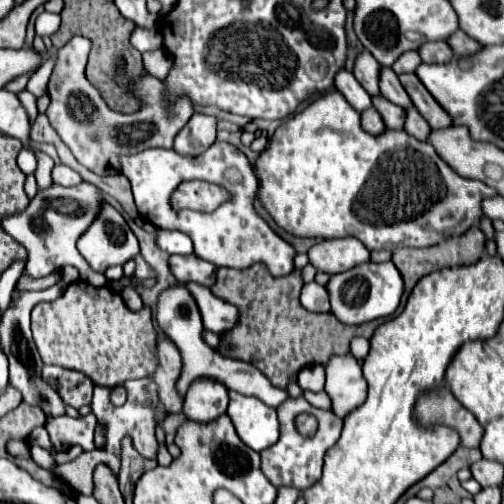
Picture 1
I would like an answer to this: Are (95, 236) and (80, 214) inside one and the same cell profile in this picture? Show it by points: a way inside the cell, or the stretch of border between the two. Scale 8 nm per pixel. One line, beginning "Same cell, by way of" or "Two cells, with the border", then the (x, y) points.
Two cells, with the border (77, 244), (79, 238), (85, 234), (86, 229), (89, 229), (90, 225), (93, 224), (94, 219), (100, 216), (101, 210)

